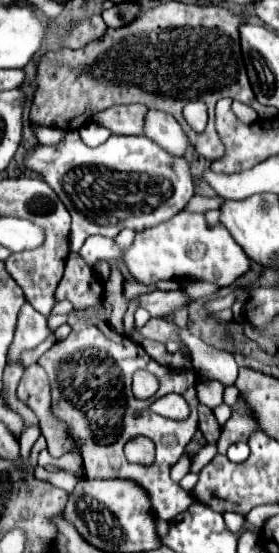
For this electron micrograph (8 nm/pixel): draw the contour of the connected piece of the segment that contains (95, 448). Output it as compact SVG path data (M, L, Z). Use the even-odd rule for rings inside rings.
M69 314L69 326L71 326L71 334L65 340L59 340L53 344L51 350L47 350L41 358L39 364L47 370L49 380L51 380L51 394L53 394L53 414L59 416L61 420L65 420L71 428L71 410L77 410L79 418L81 418L81 428L71 428L73 438L79 442L81 446L81 454L83 454L83 464L85 464L85 476L87 478L131 478L131 480L139 480L139 484L143 484L143 488L149 490L149 496L153 500L153 508L155 514L163 520L173 520L177 514L183 514L189 506L191 506L191 492L183 490L179 484L175 484L169 476L171 468L177 464L177 460L181 458L185 446L191 442L191 438L197 432L197 390L195 386L187 386L185 384L185 376L181 376L181 370L175 368L167 368L157 364L145 350L141 344L133 342L129 336L115 332L107 322L101 320L77 320L75 314ZM135 370L149 370L151 374L155 374L159 378L159 392L153 396L153 402L169 392L181 392L181 396L189 402L191 408L191 416L183 422L175 422L169 418L163 418L159 414L153 414L147 410L147 406L151 404L151 400L137 400L131 392L131 376ZM137 410L145 410L145 416L137 416ZM143 434L147 438L151 438L155 442L157 454L155 454L155 462L149 466L141 466L141 464L131 464L127 462L125 454L123 454L123 444L127 440L131 440L133 436Z

